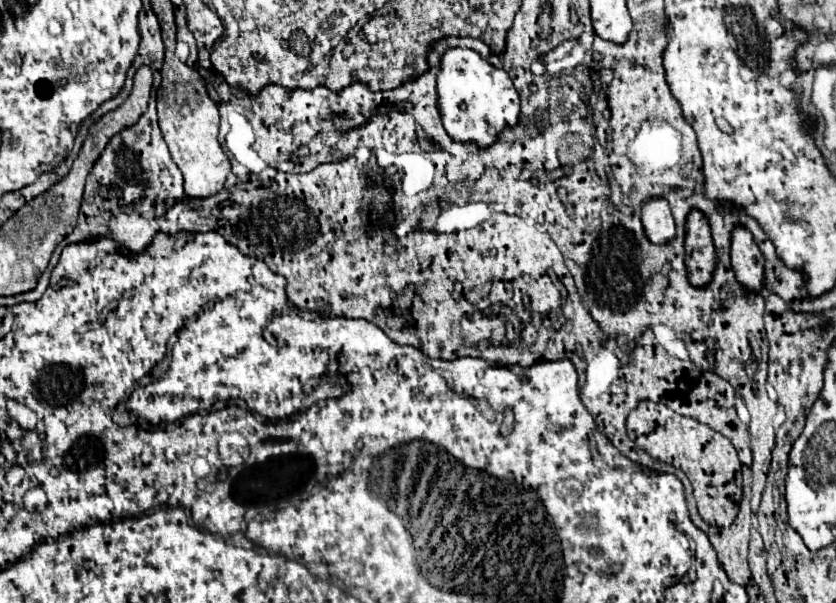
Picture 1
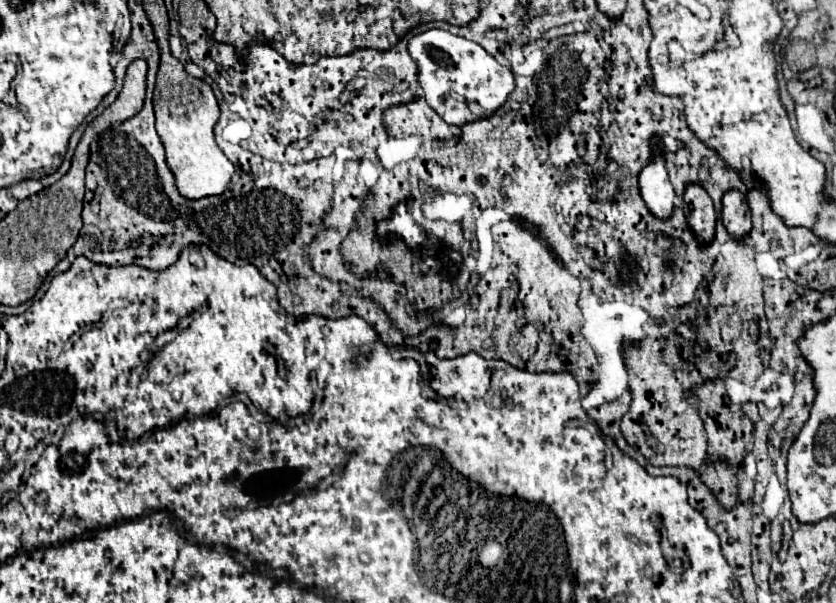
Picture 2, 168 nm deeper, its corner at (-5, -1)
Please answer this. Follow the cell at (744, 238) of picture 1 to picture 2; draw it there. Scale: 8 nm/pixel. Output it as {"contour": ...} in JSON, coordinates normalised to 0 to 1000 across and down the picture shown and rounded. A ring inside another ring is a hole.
{"contour":[[[874,315],[865,325],[865,375],[879,398],[891,398],[898,385],[898,352],[894,345],[894,328]]]}

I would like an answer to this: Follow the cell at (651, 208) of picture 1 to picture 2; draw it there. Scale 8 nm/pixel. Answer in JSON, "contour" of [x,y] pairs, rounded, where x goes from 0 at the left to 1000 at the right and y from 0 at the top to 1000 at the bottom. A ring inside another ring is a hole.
{"contour":[[[786,255],[764,289],[764,312],[767,312],[767,325],[774,338],[774,345],[779,348],[779,355],[788,365],[798,365],[805,358],[805,332],[807,332],[807,318],[805,308],[800,302],[798,282],[795,282],[795,269],[791,262],[791,255]]]}

